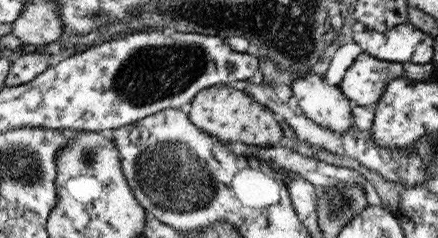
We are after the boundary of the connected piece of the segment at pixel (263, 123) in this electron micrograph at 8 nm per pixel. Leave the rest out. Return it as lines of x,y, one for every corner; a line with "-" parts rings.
227,85
222,88
209,86
196,94
190,103
190,109
187,115
190,123
220,142
242,143
254,147
264,147
266,144
277,146
284,137
276,116
268,107
246,95
244,90

